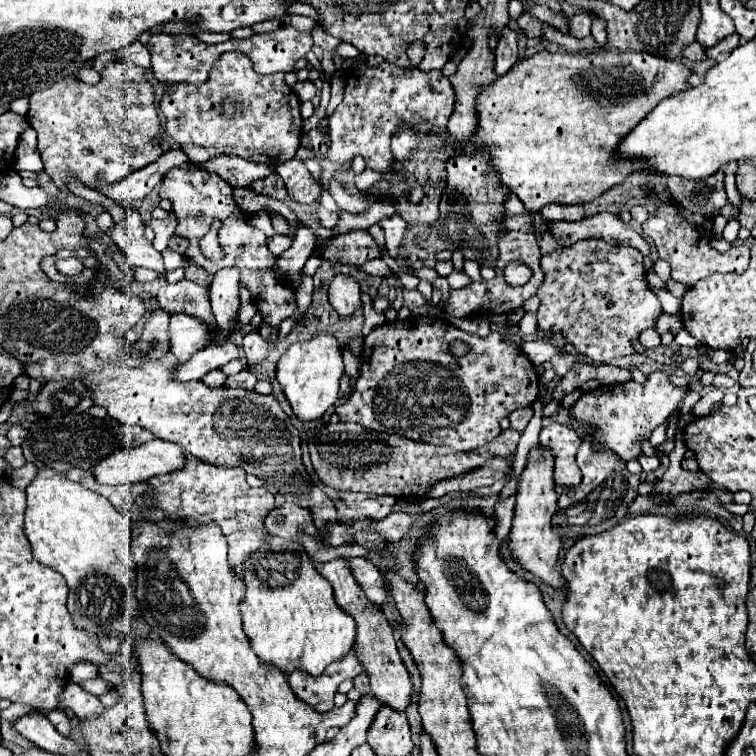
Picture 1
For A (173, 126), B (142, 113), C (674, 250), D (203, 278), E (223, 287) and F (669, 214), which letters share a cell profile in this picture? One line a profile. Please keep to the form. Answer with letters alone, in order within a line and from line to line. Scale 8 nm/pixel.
A
B
C F
D
E

